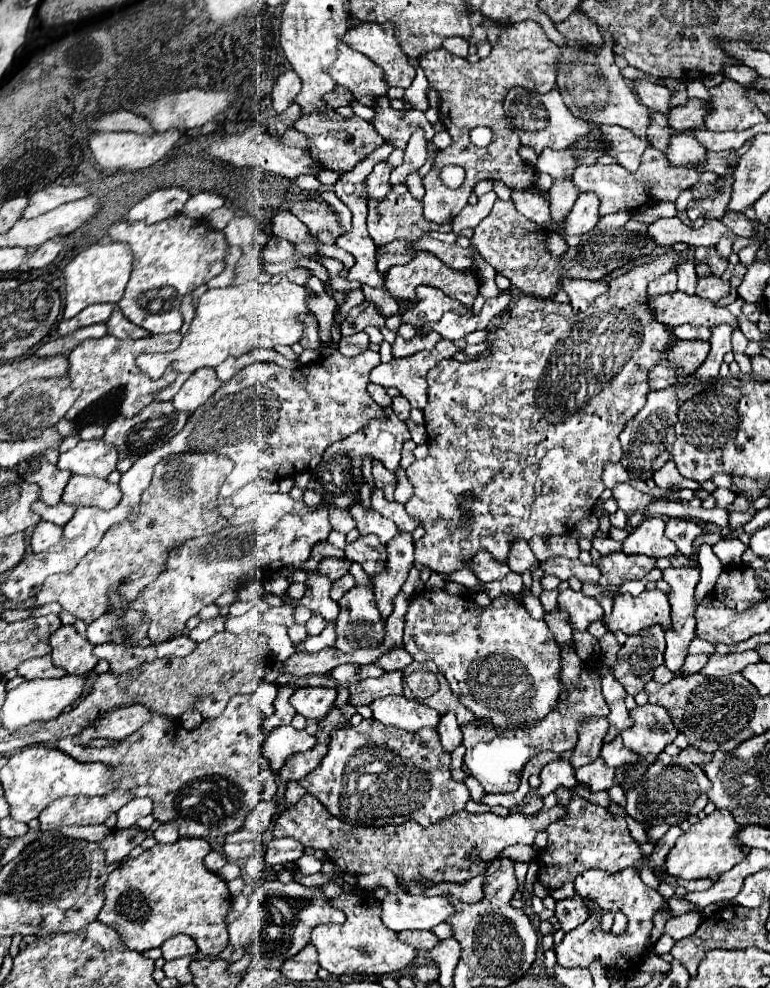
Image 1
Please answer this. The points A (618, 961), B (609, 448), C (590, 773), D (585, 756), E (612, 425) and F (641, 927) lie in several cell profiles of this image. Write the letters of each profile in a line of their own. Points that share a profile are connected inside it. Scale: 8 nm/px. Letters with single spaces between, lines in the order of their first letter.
A F
B E
C
D

